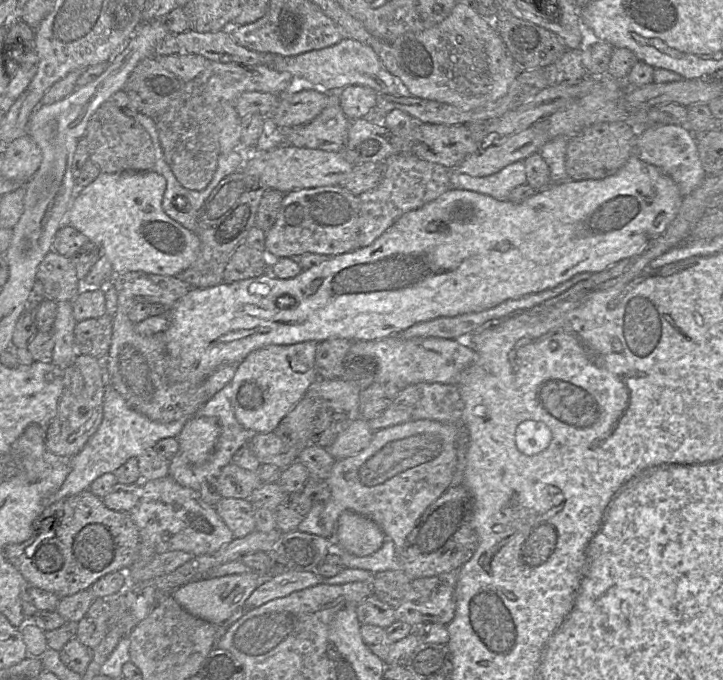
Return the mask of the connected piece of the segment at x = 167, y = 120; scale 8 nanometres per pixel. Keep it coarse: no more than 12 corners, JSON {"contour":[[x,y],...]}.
{"contour":[[208,61],[156,118],[179,183],[203,190],[220,153],[223,102],[280,94],[292,75]]}

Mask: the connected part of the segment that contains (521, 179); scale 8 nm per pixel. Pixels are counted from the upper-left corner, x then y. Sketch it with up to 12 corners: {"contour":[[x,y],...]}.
{"contour":[[524,160],[484,177],[450,170],[451,188],[500,201],[527,183]]}

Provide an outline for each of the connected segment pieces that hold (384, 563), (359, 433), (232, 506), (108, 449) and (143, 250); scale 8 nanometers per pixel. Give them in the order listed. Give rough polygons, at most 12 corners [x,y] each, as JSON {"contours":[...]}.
{"contours":[[[386,538],[373,554],[358,557],[329,539],[345,568],[370,571],[401,570],[395,544]],[[355,418],[326,449],[336,460],[363,450],[374,431]],[[221,498],[214,508],[234,538],[255,530],[248,499]],[[107,385],[100,426],[46,508],[87,490],[189,418],[152,421]],[[154,170],[100,174],[66,223],[115,274],[176,276],[200,241]]]}

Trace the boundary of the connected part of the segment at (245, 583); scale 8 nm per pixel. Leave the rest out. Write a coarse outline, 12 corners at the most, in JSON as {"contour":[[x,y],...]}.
{"contour":[[255,571],[200,579],[172,596],[218,626],[243,607],[264,576]]}

